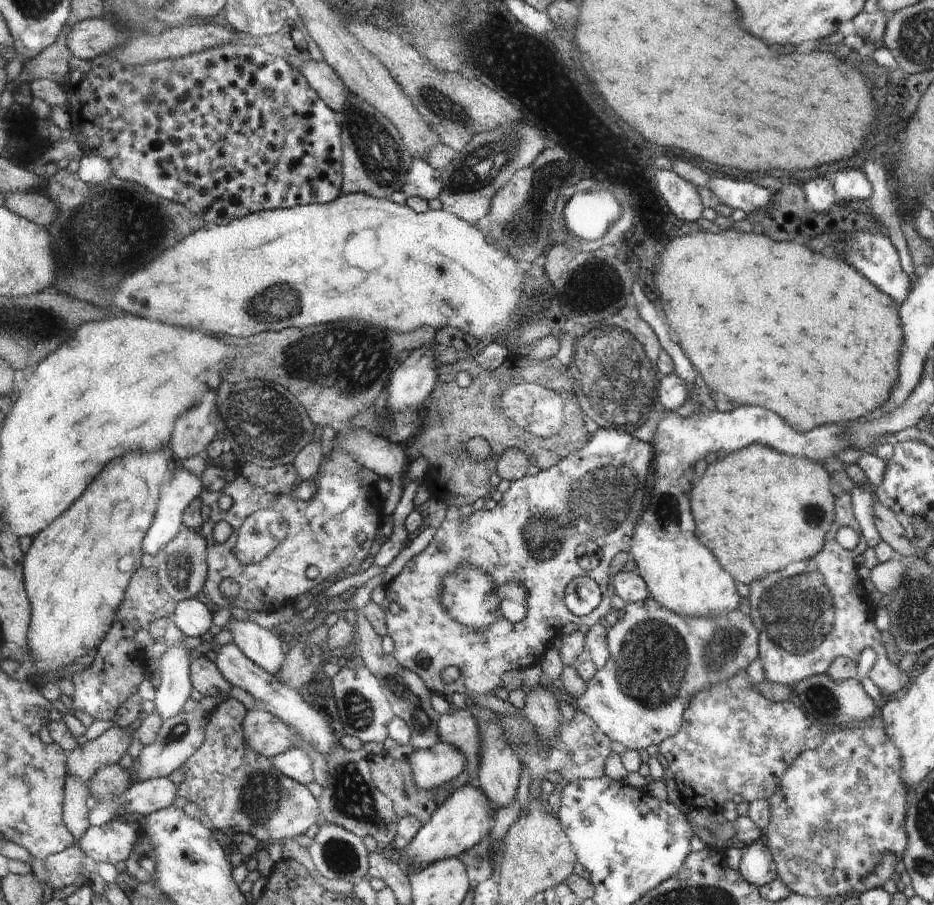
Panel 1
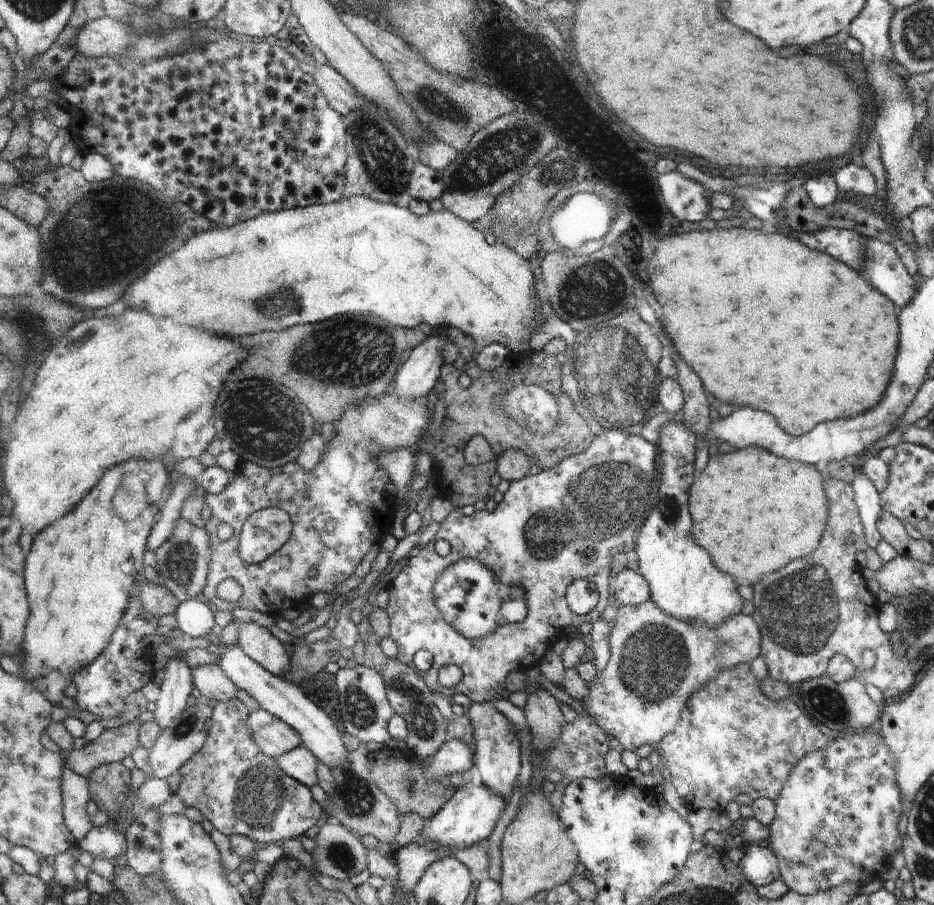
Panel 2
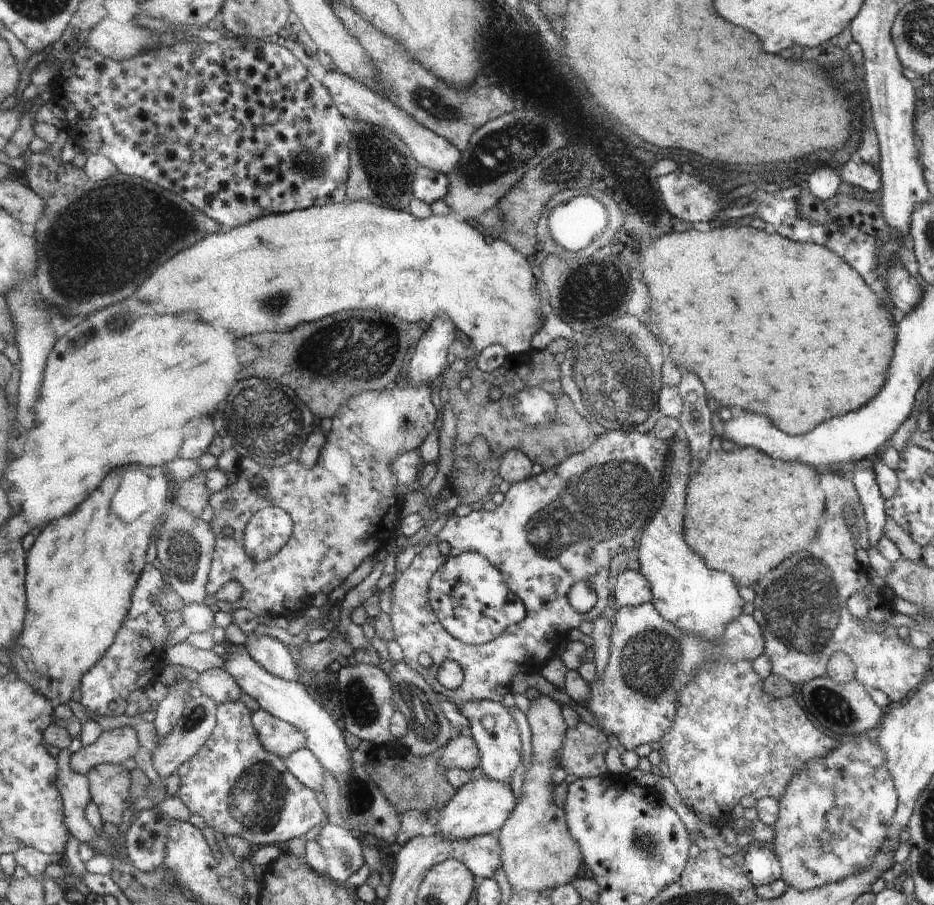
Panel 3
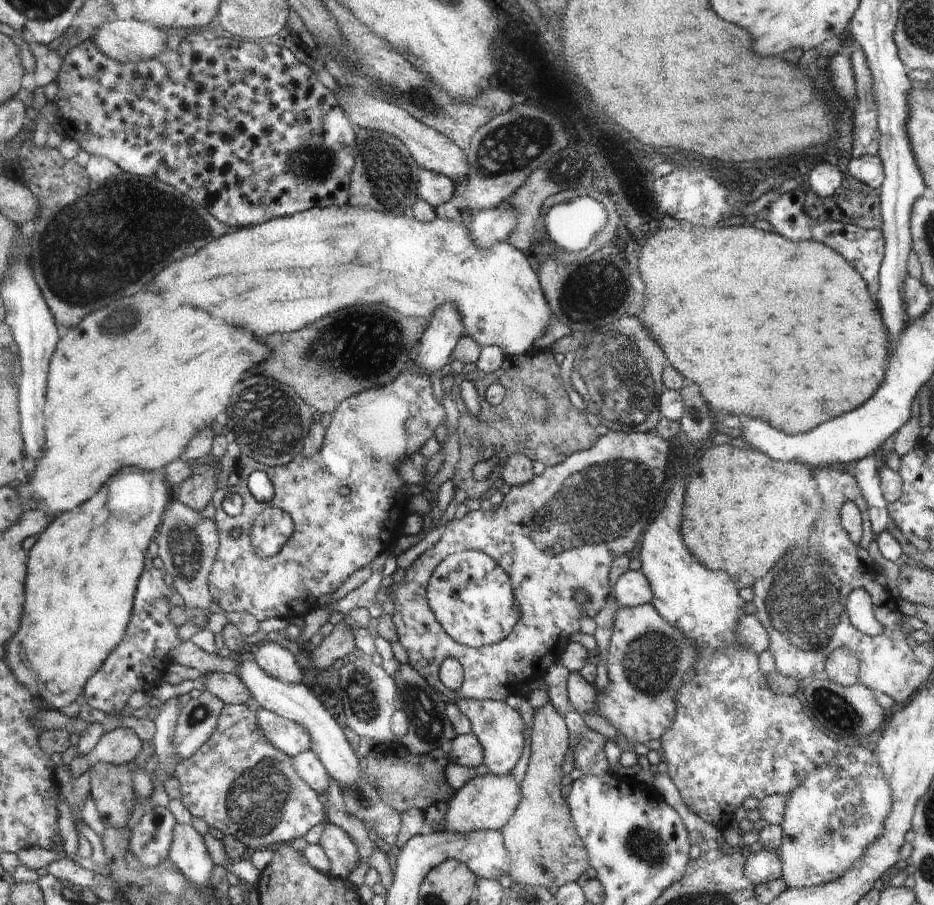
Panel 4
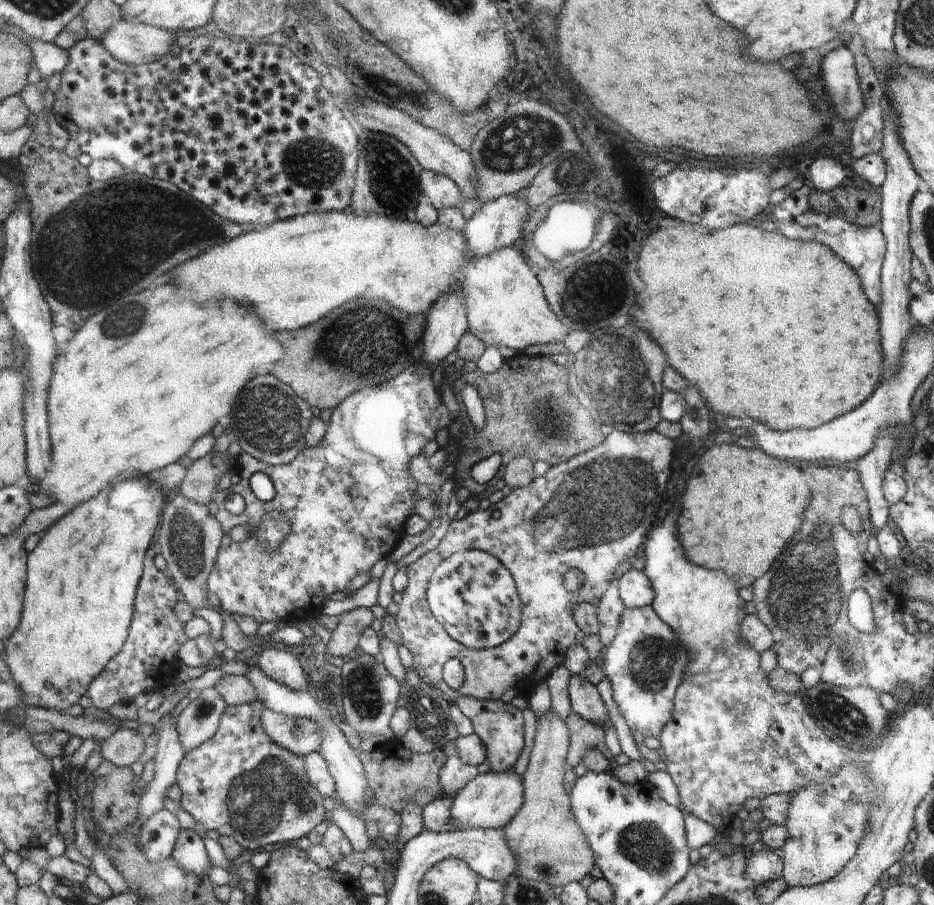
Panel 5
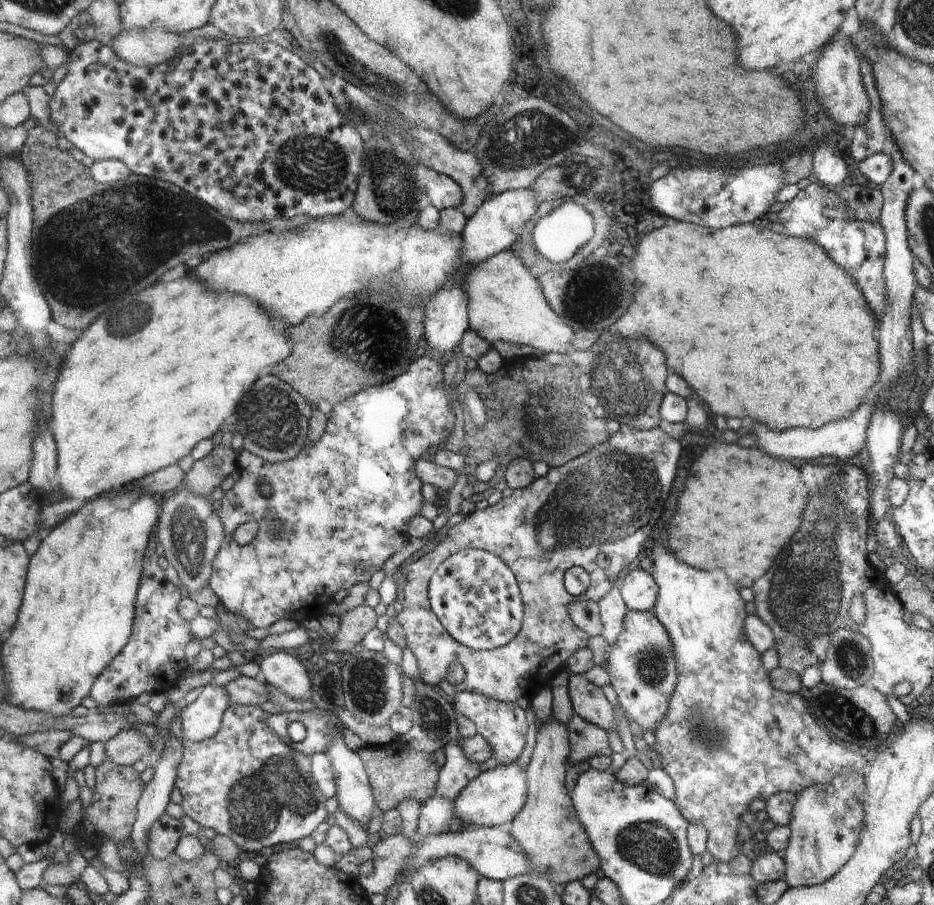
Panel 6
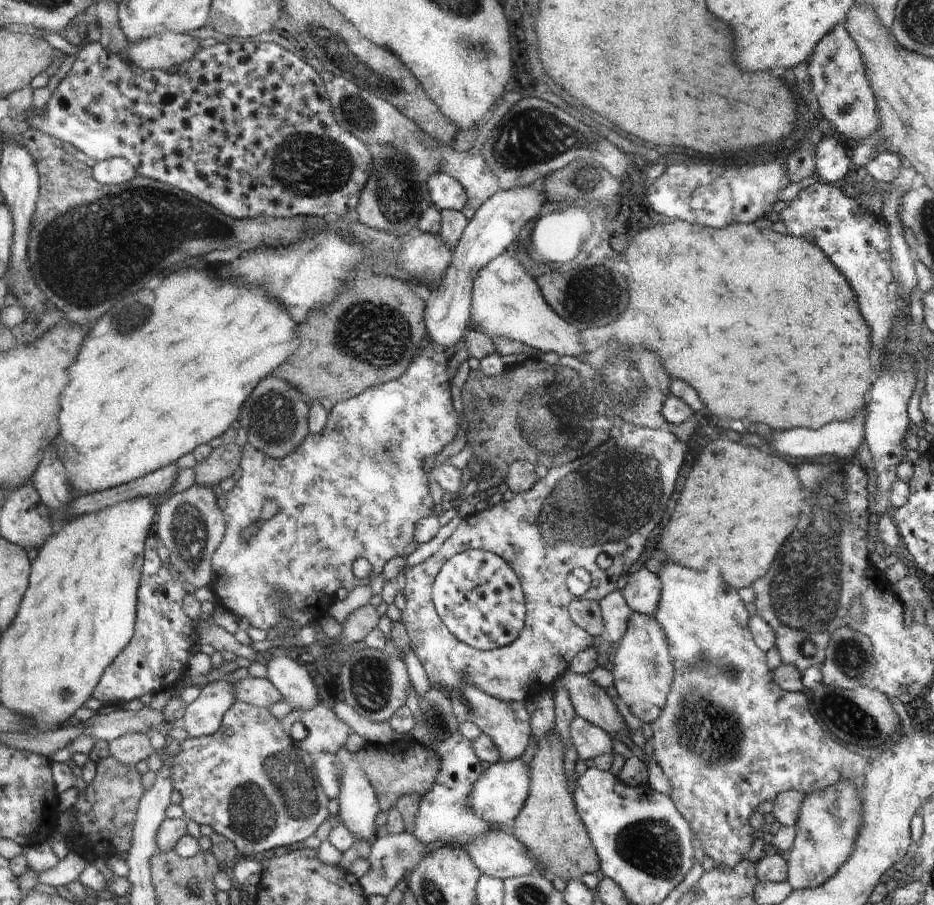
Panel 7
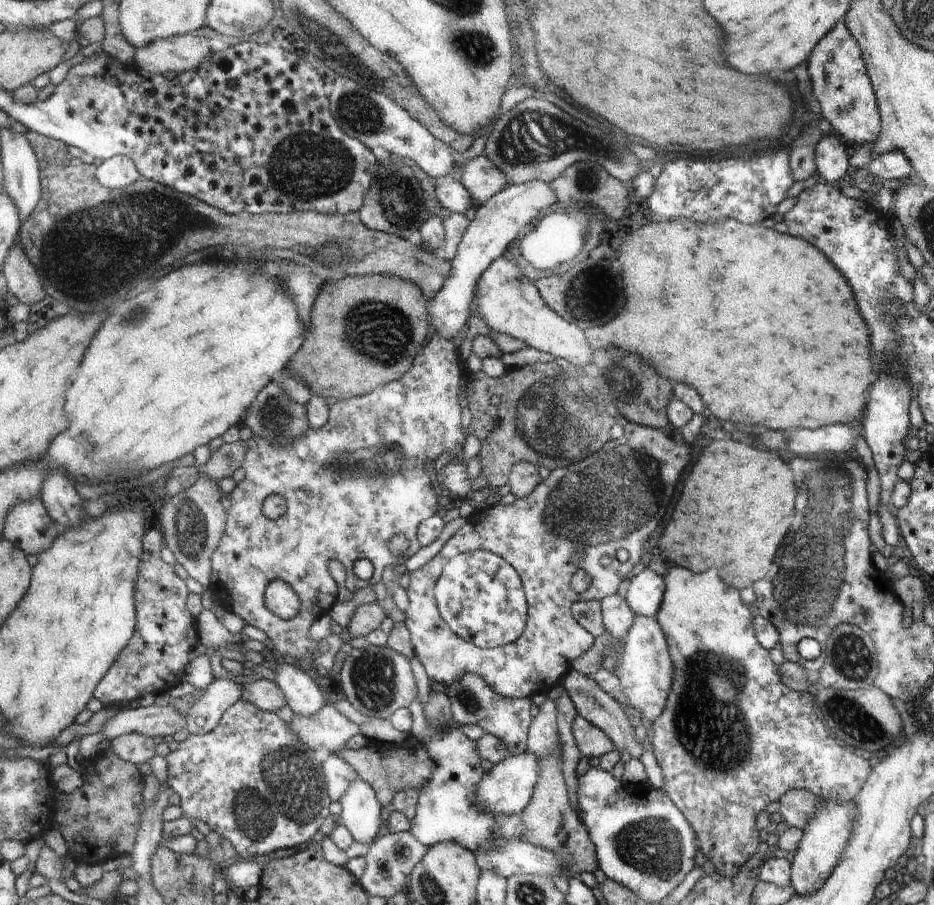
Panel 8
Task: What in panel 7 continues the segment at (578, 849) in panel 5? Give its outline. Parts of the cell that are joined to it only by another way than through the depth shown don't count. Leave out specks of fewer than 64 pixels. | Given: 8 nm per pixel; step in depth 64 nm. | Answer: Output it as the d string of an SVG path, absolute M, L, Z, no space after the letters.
M556 728L537 744L538 750L529 764L532 774L529 799L512 824L512 835L533 855L542 874L550 881L554 878L572 881L581 879L585 874L597 873L601 869L601 860L584 822L578 817L576 802L572 802L566 788L564 752L567 752L567 744L562 744L562 736Z

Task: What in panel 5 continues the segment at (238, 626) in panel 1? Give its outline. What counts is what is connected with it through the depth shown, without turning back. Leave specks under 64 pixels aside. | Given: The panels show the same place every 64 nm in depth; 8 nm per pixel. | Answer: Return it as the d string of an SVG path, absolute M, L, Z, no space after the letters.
M270 648L270 650L258 652L258 655L260 659L257 666L265 676L279 684L284 684L291 690L307 690L307 676L292 653Z

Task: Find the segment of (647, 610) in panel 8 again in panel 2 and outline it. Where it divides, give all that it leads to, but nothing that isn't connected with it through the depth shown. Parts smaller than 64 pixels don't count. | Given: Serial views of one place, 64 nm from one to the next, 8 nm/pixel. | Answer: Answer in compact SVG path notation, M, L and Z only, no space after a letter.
M622 570L614 576L614 598L621 606L638 606L650 600L650 589L646 580L639 571Z

